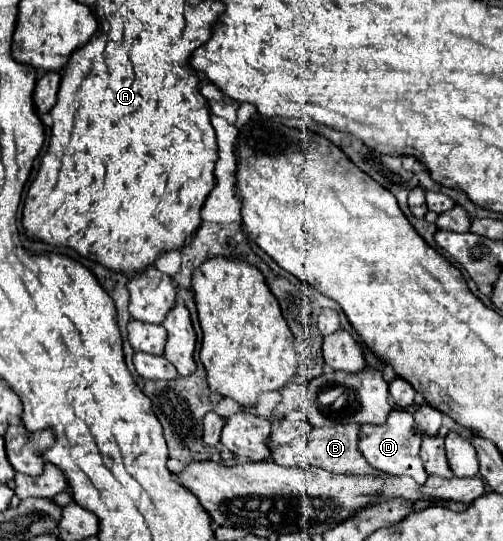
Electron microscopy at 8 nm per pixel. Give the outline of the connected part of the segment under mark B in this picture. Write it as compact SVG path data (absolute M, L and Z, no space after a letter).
M343 424L343 426L323 426L323 428L313 428L309 434L279 446L273 450L273 460L281 466L317 466L323 470L329 470L333 474L357 474L357 476L379 476L379 470L375 470L373 466L369 466L369 462L363 458L363 454L357 448L359 442L359 424Z

